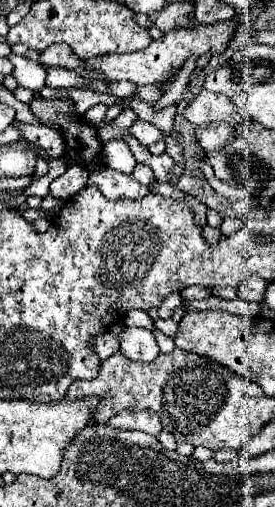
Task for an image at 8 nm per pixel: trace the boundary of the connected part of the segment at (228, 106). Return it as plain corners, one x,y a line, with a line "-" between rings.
203,89
183,111
183,117
195,125
209,125
213,121
225,121
239,125
247,121
237,113
237,107
227,99
227,95
217,95

